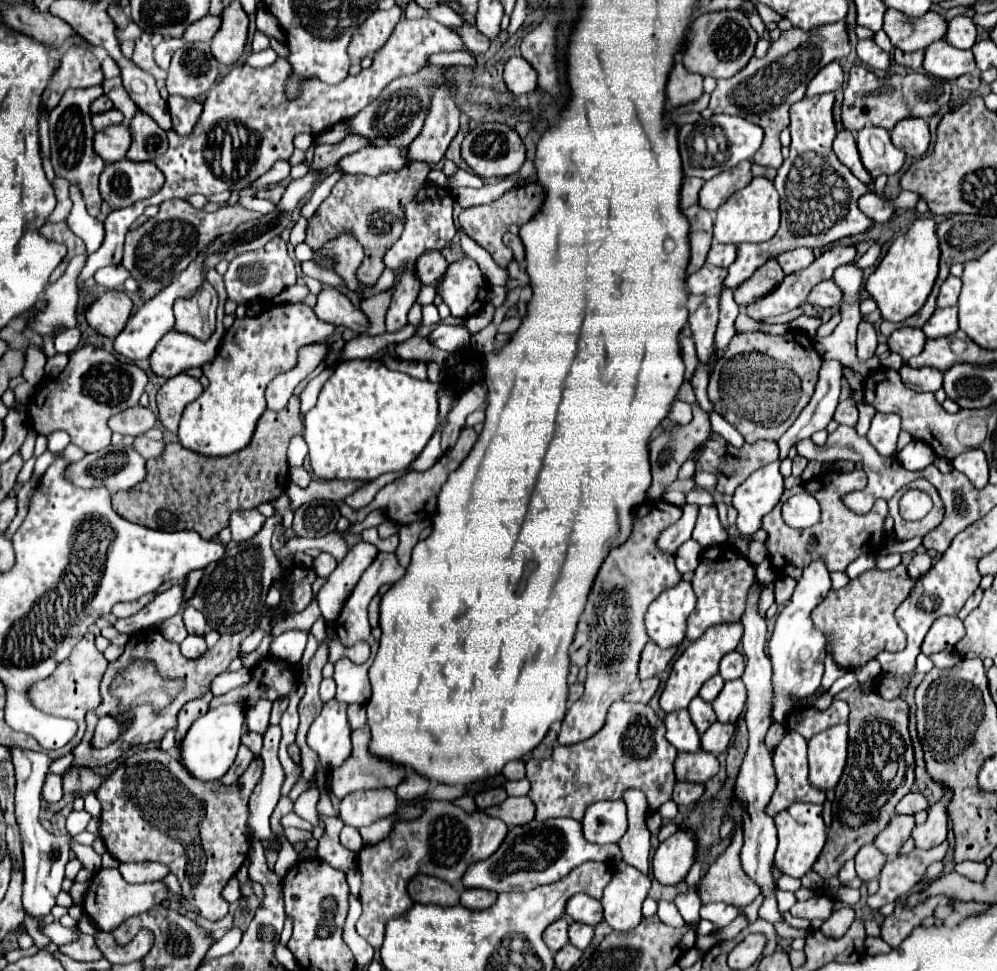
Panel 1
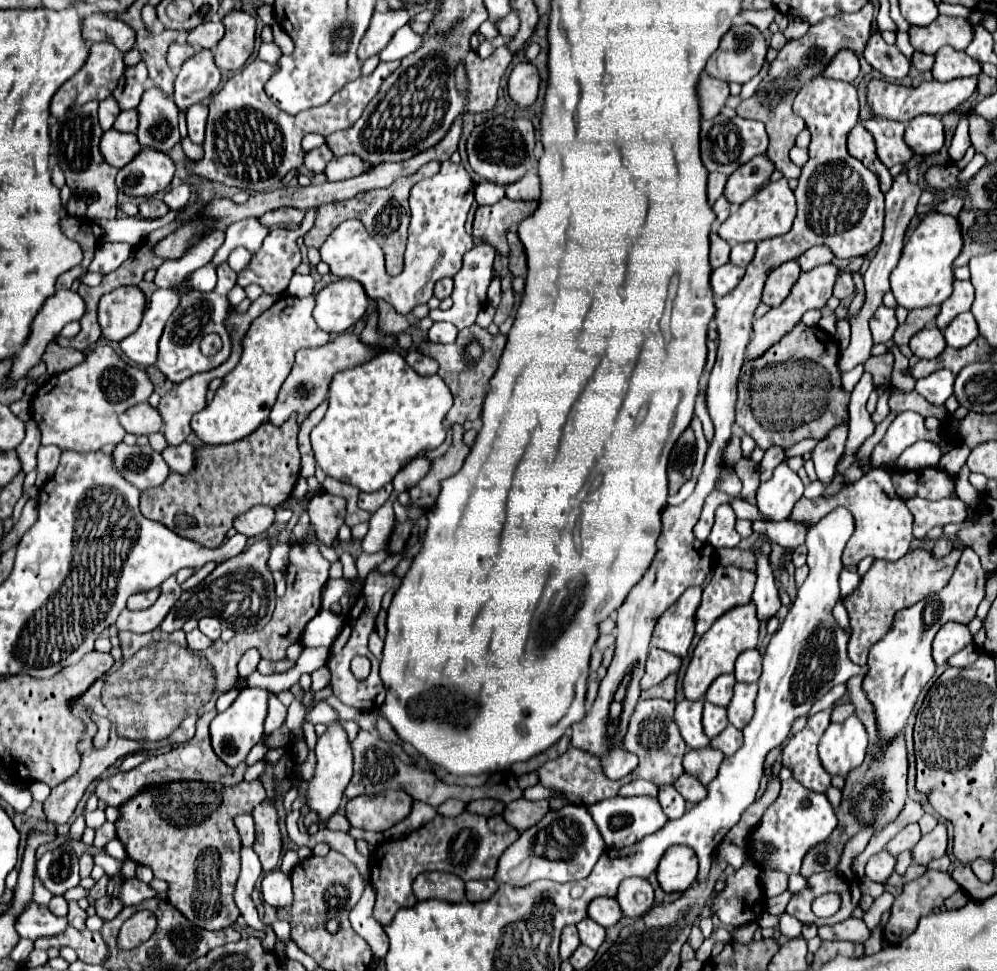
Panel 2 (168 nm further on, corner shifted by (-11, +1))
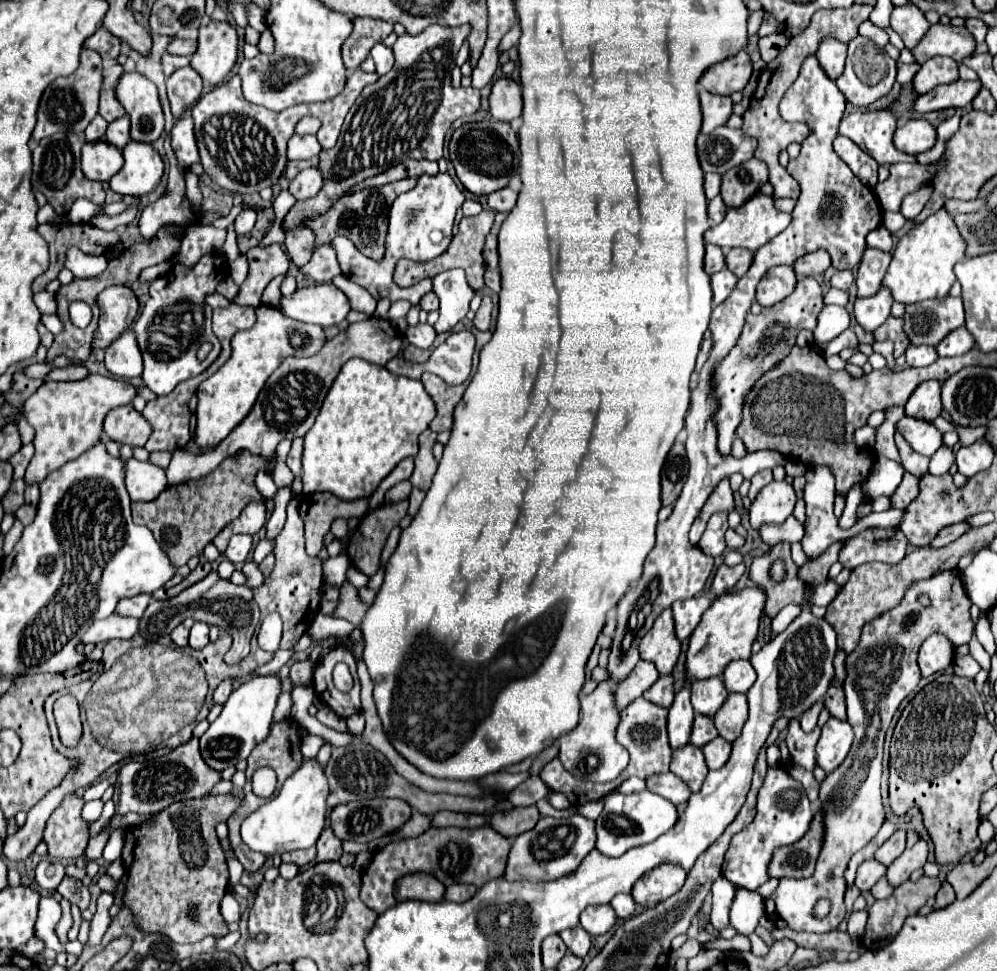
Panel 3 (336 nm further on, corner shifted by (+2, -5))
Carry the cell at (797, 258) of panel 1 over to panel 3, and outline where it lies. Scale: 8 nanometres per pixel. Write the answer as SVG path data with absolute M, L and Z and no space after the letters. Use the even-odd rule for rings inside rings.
M820 249L820 251L814 251L814 253L808 253L808 255L800 257L794 263L794 269L796 269L798 277L814 277L814 275L826 273L830 265L832 265L830 255L824 249Z

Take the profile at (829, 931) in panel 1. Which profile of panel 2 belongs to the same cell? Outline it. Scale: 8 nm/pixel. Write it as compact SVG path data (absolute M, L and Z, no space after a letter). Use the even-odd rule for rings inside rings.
M849 917L843 923L819 927L819 937L821 939L845 939L845 941L861 941L863 943L871 937L871 931L867 929L863 919Z

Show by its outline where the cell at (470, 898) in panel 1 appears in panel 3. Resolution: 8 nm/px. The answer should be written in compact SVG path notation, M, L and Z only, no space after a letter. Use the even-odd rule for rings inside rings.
M452 885L446 889L446 901L462 903L462 901L468 901L474 893L476 893L474 885Z

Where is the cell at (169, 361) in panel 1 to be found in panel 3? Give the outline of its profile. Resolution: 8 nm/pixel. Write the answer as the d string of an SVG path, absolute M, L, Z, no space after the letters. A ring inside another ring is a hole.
M206 253L194 267L182 267L178 263L172 269L150 283L150 299L132 325L140 353L144 357L142 381L156 395L168 395L180 381L200 375L220 355L220 341L210 329L212 307L206 305L206 295L214 293L218 283L228 277L228 263L218 253ZM210 341L214 351L204 361L196 357L198 347Z

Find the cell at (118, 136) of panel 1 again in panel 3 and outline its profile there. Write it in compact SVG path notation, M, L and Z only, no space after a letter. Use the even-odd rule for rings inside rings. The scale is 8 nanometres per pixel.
M106 141L86 143L82 147L82 173L92 181L108 181L122 167L122 151Z

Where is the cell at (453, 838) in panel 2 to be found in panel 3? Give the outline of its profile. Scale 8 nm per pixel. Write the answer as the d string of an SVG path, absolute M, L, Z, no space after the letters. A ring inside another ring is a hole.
M488 825L478 829L452 829L452 827L432 829L430 827L420 837L408 841L394 841L386 845L382 851L374 853L372 863L362 873L360 899L376 913L384 913L386 909L397 904L394 896L396 879L416 871L430 873L444 885L466 883L466 885L482 887L490 879L504 875L510 847L512 847L512 839L502 837Z

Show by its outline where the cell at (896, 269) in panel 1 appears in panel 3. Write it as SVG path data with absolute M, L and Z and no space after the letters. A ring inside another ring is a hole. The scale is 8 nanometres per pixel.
M940 209L938 213L930 215L924 223L912 227L900 239L882 283L892 291L894 301L900 301L904 305L924 299L944 297L948 295L950 287L956 281L954 265L964 257L966 257L966 241L958 233L948 211Z

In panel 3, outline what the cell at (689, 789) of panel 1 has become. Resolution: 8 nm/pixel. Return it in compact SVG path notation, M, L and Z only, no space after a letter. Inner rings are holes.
M674 773L650 775L646 779L646 787L652 793L658 793L662 797L668 797L668 801L672 801L674 805L680 805L680 803L688 801L688 797L690 797L690 789Z

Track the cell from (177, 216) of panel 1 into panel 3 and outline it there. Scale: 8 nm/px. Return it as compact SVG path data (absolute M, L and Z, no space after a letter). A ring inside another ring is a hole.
M294 229L286 233L288 237L288 255L294 259L292 263L296 267L302 267L308 263L314 247L316 247L316 237L310 229Z

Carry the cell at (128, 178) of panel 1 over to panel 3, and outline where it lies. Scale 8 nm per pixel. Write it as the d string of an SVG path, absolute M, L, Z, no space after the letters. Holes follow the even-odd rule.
M130 141L124 149L124 165L110 179L110 189L118 195L146 195L150 193L162 179L164 163L160 153L142 141Z

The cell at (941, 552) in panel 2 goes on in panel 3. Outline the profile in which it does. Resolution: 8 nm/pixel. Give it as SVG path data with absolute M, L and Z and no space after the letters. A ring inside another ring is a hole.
M962 521L962 523L958 523L958 525L950 525L950 527L946 527L946 529L942 529L940 533L938 533L938 537L934 537L932 539L932 547L944 547L944 545L948 545L948 543L952 543L952 541L956 541L960 535L964 535L966 531L970 529L970 525L966 523L966 521Z

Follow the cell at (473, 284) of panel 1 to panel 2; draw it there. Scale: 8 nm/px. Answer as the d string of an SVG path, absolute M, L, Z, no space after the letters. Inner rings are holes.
M483 243L483 245L477 245L473 247L471 251L465 253L463 257L463 267L461 271L453 277L455 281L455 287L453 287L453 293L451 293L451 299L453 299L453 307L449 311L431 311L429 317L435 319L435 321L449 321L453 323L457 329L465 329L465 327L471 327L475 323L475 317L477 313L483 309L483 305L487 303L487 287L491 283L491 279L495 277L493 275L493 259L495 259L495 251L491 245Z

